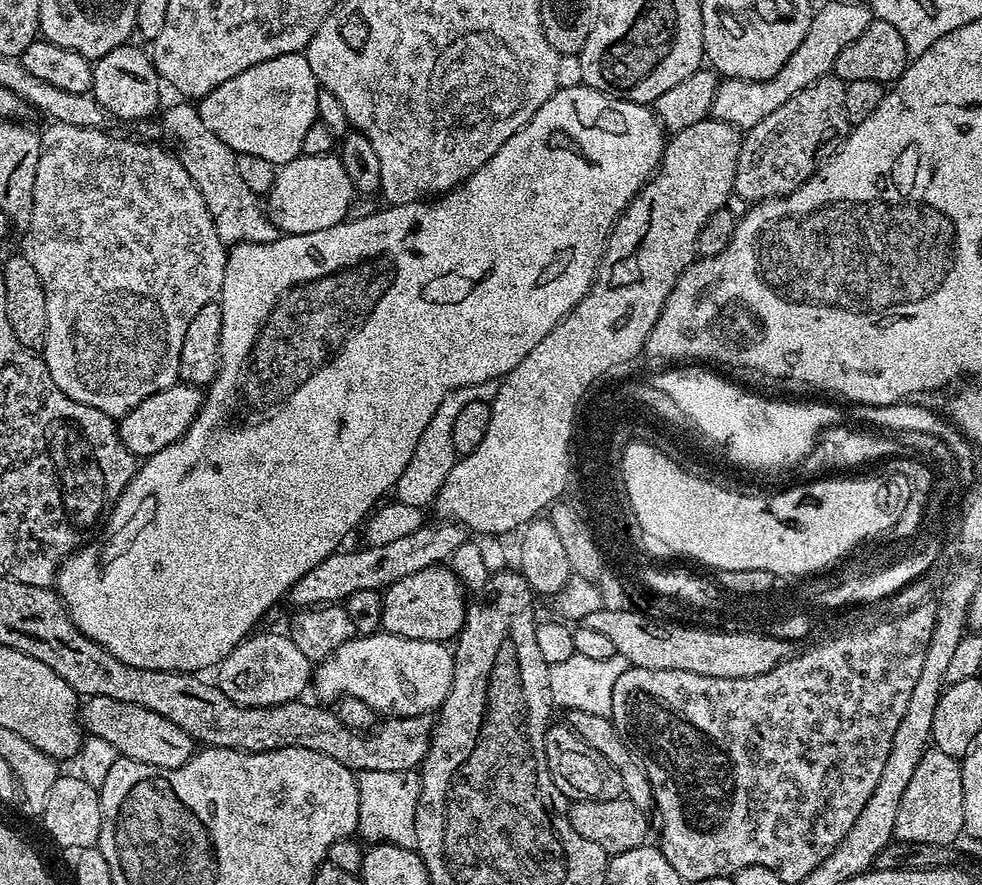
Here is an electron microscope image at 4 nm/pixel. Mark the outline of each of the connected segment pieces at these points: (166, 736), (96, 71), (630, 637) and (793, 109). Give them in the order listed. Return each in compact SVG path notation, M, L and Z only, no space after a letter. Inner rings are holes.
M89 696L83 701L80 710L80 722L88 736L103 738L110 742L120 756L138 762L146 762L150 766L177 768L193 756L197 751L196 741L182 730L182 726L174 726L162 714L154 714L154 710L146 710L146 706L134 706L134 702L118 702L118 698L102 698Z
M129 42L110 50L92 65L91 95L100 103L109 117L117 116L120 120L144 120L156 112L160 104L162 81L152 64L152 57L147 51L135 48Z
M605 606L586 614L583 627L599 630L614 641L618 656L626 658L634 668L646 670L690 670L690 674L706 674L710 678L754 678L774 670L794 654L791 640L779 640L753 632L711 632L708 628L688 628L684 622L669 622L647 612L638 612L631 606Z
M834 74L818 78L810 82L806 90L798 90L790 102L778 106L774 114L762 118L758 126L743 133L734 178L737 197L740 195L747 202L773 200L790 194L811 178L821 159L820 151L827 144L835 145L850 131L845 85L845 81Z

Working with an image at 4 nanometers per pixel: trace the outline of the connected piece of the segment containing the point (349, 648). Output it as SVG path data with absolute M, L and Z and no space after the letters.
M383 630L372 636L357 635L334 650L327 658L319 661L314 668L315 699L320 702L339 702L345 696L366 702L377 714L390 716L428 716L435 713L450 694L454 678L453 649L439 640L411 640L392 636Z

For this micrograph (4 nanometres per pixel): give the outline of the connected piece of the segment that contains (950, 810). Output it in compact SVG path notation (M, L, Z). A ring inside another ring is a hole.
M935 746L929 747L922 754L922 762L918 762L912 778L902 794L902 803L898 806L894 838L906 842L932 842L944 847L954 844L954 840L963 833L965 811L962 810L962 780L960 760L950 754L942 754Z

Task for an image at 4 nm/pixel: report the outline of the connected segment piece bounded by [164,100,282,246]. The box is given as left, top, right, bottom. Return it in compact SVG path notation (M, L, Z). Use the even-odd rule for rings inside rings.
M179 101L170 107L164 116L164 126L176 138L178 144L178 155L180 161L186 167L187 173L194 179L202 194L203 201L206 202L208 211L210 211L212 221L215 224L215 230L218 231L219 240L226 246L233 244L265 244L280 239L281 232L279 228L269 219L267 211L261 202L261 199L253 194L250 186L246 185L242 177L239 176L237 153L234 153L212 130L209 130L201 118L199 109L190 102Z

